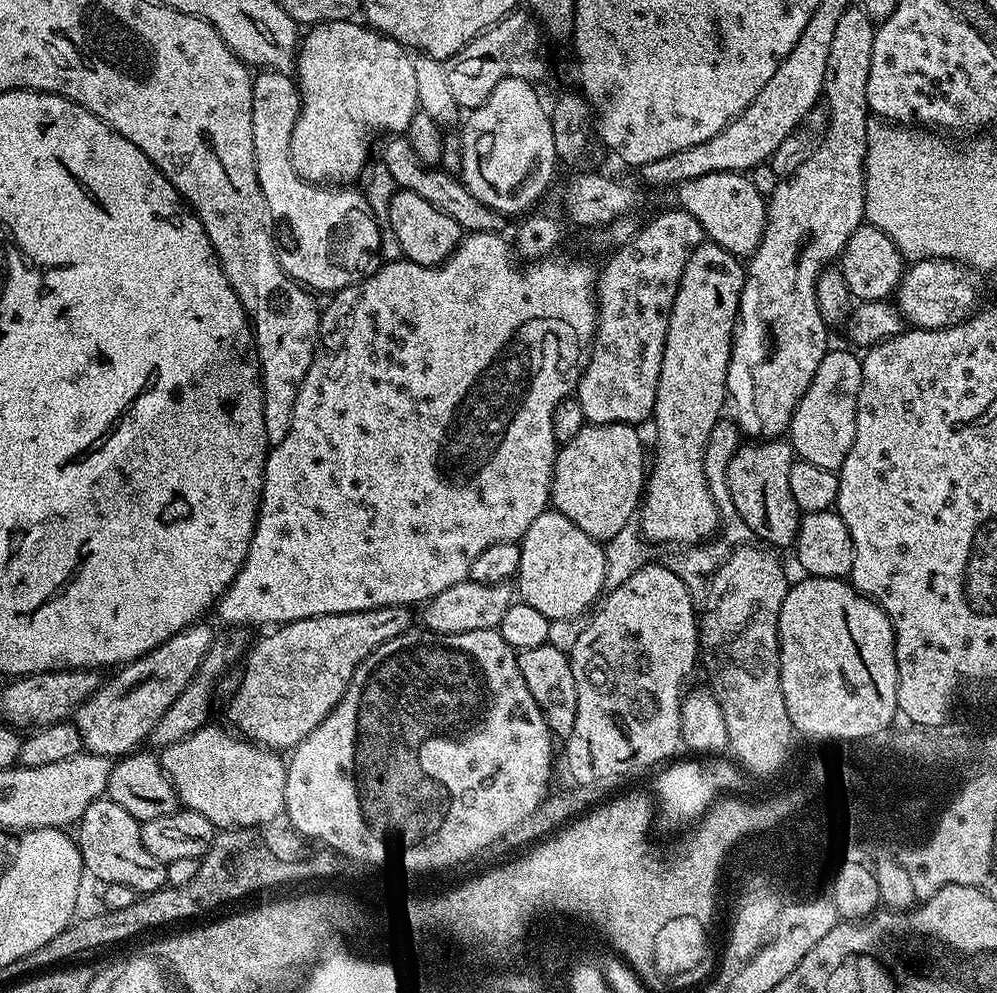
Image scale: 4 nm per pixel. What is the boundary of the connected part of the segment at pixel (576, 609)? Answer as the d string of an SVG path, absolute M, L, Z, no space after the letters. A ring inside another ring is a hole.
M545 510L538 514L519 546L520 568L514 577L519 599L526 606L534 606L549 622L584 616L601 599L606 578L604 544L578 530L561 512Z

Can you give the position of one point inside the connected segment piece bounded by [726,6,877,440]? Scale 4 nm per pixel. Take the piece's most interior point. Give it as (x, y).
(780, 336)

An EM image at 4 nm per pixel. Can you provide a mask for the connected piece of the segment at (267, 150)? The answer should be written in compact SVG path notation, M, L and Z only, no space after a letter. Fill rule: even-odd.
M260 70L253 75L252 78L252 121L254 122L254 166L258 170L258 186L262 190L262 198L266 198L266 206L268 207L268 215L274 224L274 232L278 237L282 247L279 249L278 255L280 264L284 267L284 273L295 280L297 284L303 284L305 288L313 293L328 292L327 294L335 294L341 292L343 288L350 287L351 284L357 284L359 280L364 280L367 276L373 276L377 268L382 263L380 254L380 241L382 239L382 231L380 232L381 221L370 210L367 195L363 191L360 192L356 186L325 186L323 184L309 184L307 180L294 170L294 166L290 162L290 134L294 132L294 122L300 113L300 94L298 85L289 73L274 72L271 70Z

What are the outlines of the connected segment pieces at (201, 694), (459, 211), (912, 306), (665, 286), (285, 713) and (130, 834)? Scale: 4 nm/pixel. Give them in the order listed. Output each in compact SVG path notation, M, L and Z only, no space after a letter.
M224 630L215 637L210 646L210 650L204 655L204 661L200 663L200 668L196 671L196 677L174 698L170 710L158 718L158 724L154 726L150 737L150 744L153 749L159 750L178 742L182 737L196 732L199 728L205 727L209 723L208 715L212 712L212 691L216 688L216 683L223 678L224 672L228 672L232 667L241 663L246 649L249 647L247 631L244 630Z
M396 134L385 140L388 141L385 142L379 159L390 170L390 174L394 174L397 189L418 194L418 198L426 198L426 202L430 202L430 206L434 206L438 210L442 210L442 214L454 218L454 222L458 222L458 226L465 233L500 232L503 229L502 226L506 220L505 213L496 212L490 206L478 202L478 198L474 198L474 194L470 194L463 179L457 178L451 172L445 172L439 166L421 164L418 154L414 154L414 146L410 146L410 142L403 135Z
M918 260L905 267L894 300L901 317L912 328L949 328L977 311L981 303L980 280L977 273L957 260Z
M683 210L664 212L645 223L636 237L619 245L616 253L599 269L596 277L596 330L592 334L590 351L576 384L574 399L582 406L582 414L588 424L640 423L651 417L658 390L658 374L662 370L662 350L666 330L670 322L670 310L674 306L674 294L682 278L682 270L688 255L705 239L698 218Z
M390 606L302 618L273 627L272 633L257 644L255 641L243 657L244 673L228 704L231 727L261 748L295 748L334 710L356 667L382 642L390 642L413 627L412 612L408 606Z
M107 798L90 802L90 806L86 806L86 814L82 814L78 822L78 829L80 828L78 843L87 875L97 876L101 885L130 886L137 894L158 892L165 887L168 884L168 869L165 864L158 862L158 858L154 858L154 854L150 854L150 850L146 850L146 846L142 846L140 825L141 821L136 820L134 814L129 814L123 806L118 806L118 802Z

